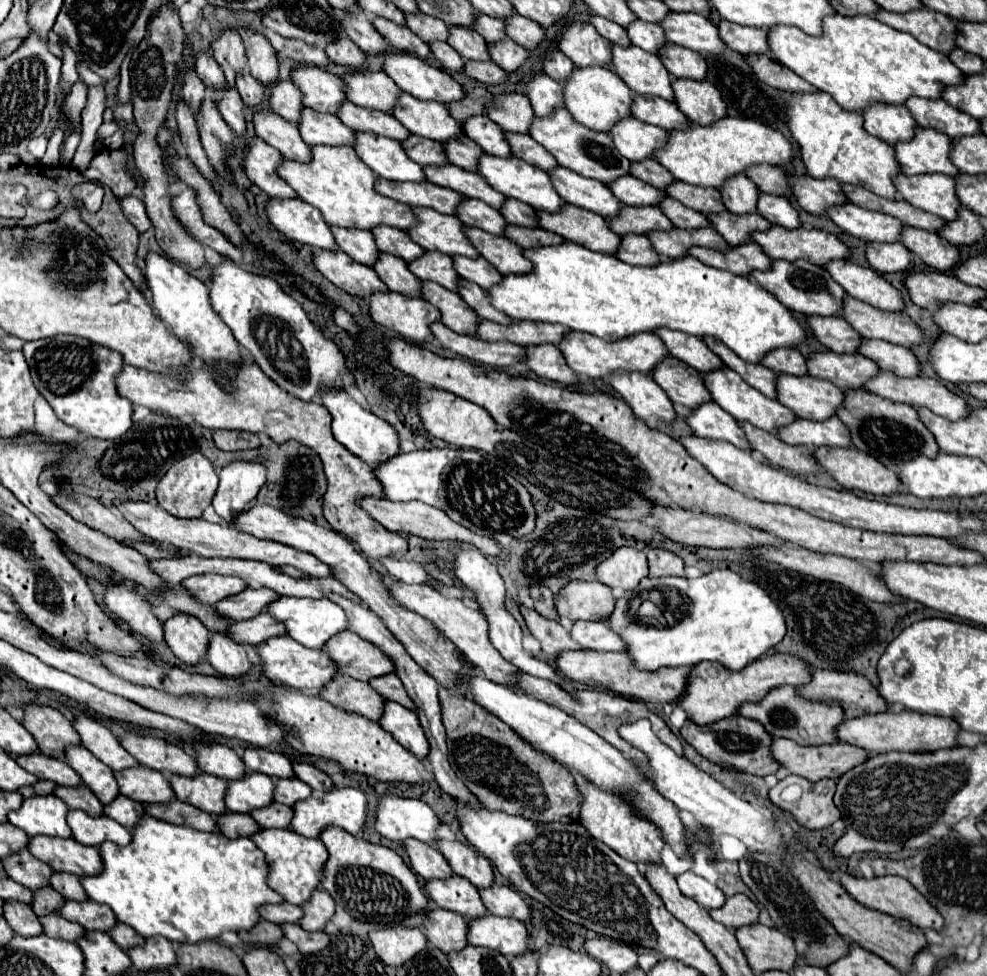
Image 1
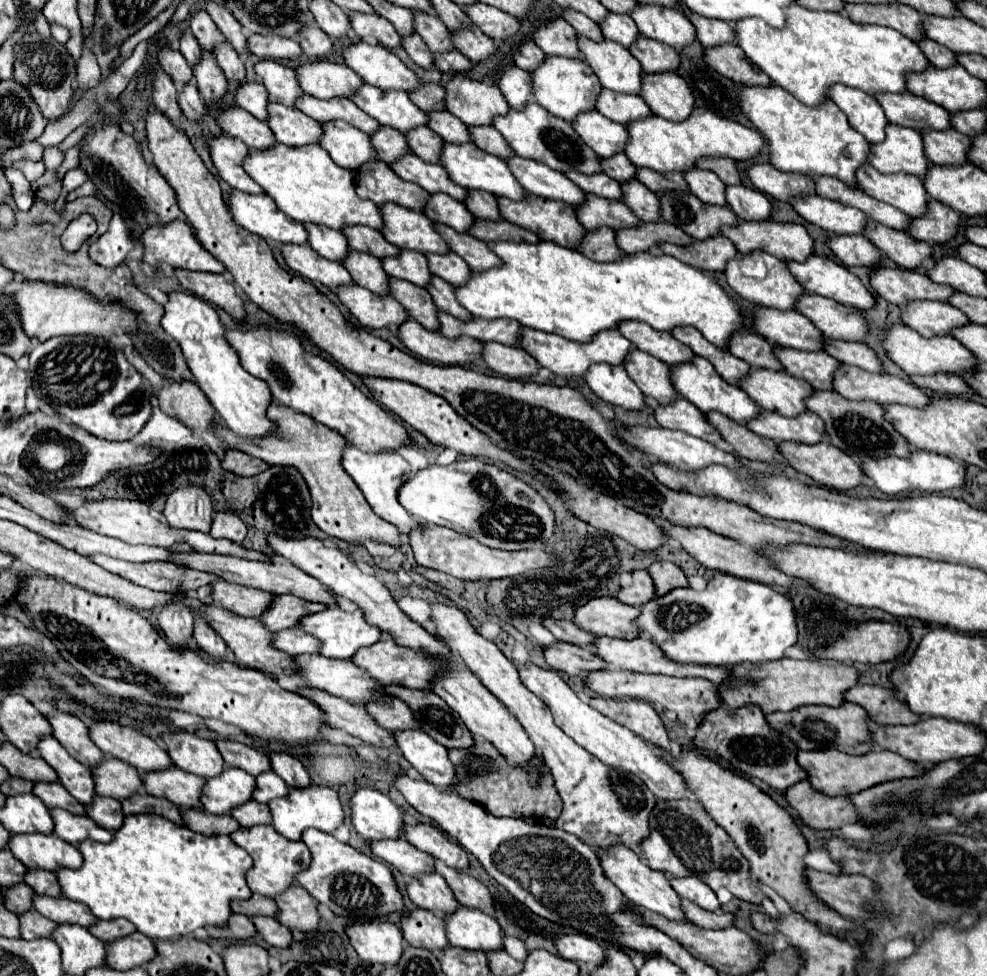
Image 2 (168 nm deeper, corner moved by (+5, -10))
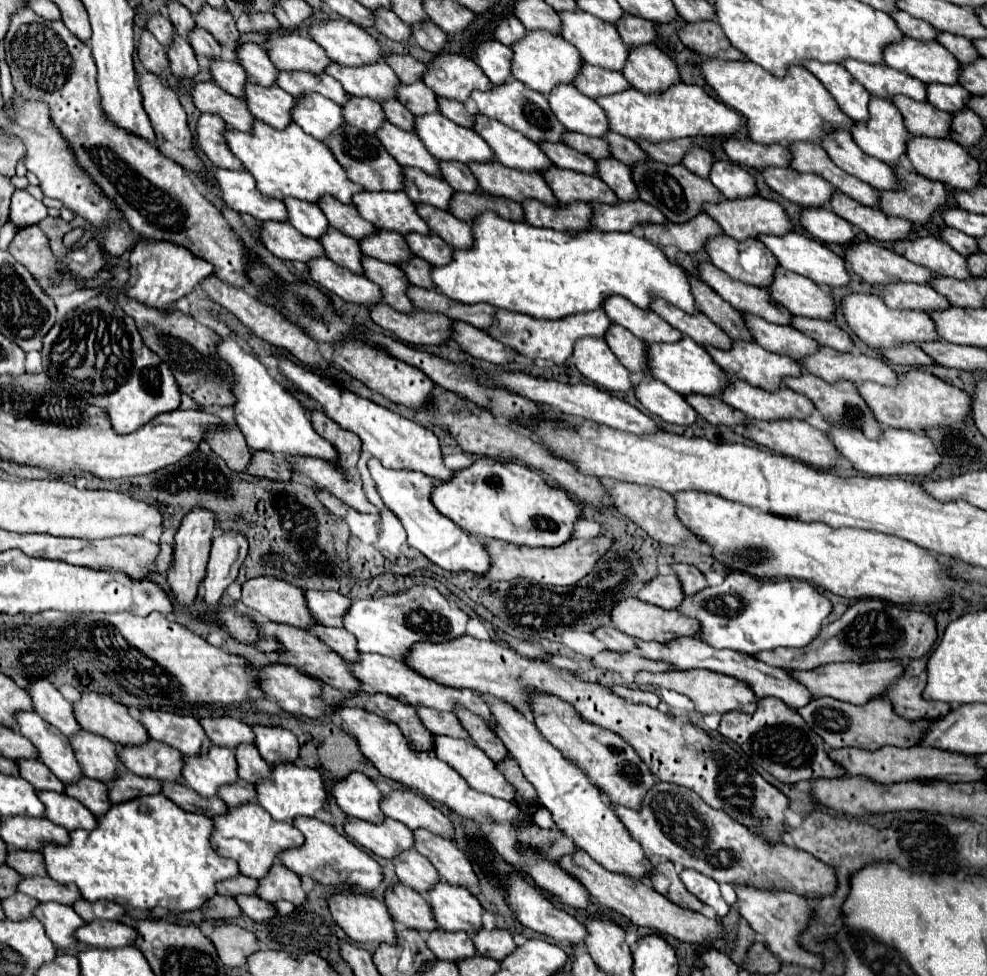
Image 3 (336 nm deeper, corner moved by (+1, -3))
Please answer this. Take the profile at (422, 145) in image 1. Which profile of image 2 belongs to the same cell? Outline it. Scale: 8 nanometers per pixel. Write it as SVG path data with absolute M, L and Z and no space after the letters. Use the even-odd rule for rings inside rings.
M382 126L378 132L374 132L370 136L370 140L372 140L372 146L374 146L378 158L382 162L386 162L386 164L392 164L392 162L396 162L402 156L406 156L406 154L412 152L408 148L406 136L400 134L400 132L396 132L394 128L384 128Z

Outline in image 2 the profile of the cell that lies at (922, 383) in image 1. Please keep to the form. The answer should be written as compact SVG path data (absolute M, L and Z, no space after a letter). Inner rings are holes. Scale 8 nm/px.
M844 366L836 372L836 392L848 400L872 400L878 404L904 404L926 408L930 398L912 382L890 374L872 374L856 366Z

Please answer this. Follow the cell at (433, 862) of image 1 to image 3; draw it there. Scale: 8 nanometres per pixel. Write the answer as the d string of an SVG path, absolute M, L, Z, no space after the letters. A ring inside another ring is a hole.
M386 817L382 825L372 825L370 821L360 819L346 819L344 831L360 847L384 859L394 859L400 851L412 847L412 831L406 825L400 825L400 821L392 821L390 817Z

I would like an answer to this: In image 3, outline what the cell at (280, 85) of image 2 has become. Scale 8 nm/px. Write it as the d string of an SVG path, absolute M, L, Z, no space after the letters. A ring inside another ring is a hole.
M238 43L236 45L236 59L244 67L246 77L250 83L258 83L270 87L276 83L278 69L270 61L268 53L256 43Z

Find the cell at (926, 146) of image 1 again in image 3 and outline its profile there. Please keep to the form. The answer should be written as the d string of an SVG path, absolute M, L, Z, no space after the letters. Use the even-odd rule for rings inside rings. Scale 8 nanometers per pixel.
M872 97L870 117L866 123L860 121L852 125L852 139L864 153L884 163L896 163L900 155L906 153L908 131L904 127L904 117L890 101Z

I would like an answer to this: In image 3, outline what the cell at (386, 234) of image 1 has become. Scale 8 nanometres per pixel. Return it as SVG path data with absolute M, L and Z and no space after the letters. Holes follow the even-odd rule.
M324 197L324 201L318 207L326 215L328 223L334 229L346 233L348 237L360 239L360 237L368 237L376 231L376 227L372 227L366 219L360 217L360 213L354 209L354 205L340 205L340 201L332 201L332 197Z

